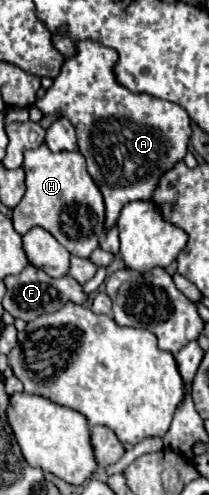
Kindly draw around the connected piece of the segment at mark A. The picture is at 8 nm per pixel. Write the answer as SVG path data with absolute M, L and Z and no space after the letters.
M80 41L76 57L64 61L60 75L36 107L44 113L40 125L48 129L52 121L66 117L78 135L78 151L88 163L88 173L104 195L106 227L112 227L122 207L136 199L150 199L160 185L160 177L180 163L188 153L192 119L180 105L148 97L148 93L128 93L112 73L116 51L98 41Z

